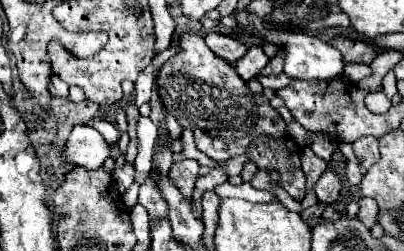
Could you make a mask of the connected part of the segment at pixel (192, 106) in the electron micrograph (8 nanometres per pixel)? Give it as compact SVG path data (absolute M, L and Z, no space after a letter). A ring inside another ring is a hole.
M182 33L180 35L182 53L168 59L160 69L160 97L164 99L164 107L182 127L190 127L196 139L196 147L206 153L210 159L218 163L206 177L198 177L194 187L194 203L196 211L202 211L200 197L204 191L214 189L216 185L228 179L226 161L230 157L242 155L248 149L248 141L254 141L258 135L266 137L282 137L286 135L286 123L280 113L270 105L268 97L256 95L248 89L246 81L240 79L236 69L224 59L216 57L208 45L204 43L202 35ZM180 59L188 63L184 67L184 75L188 79L180 79Z

